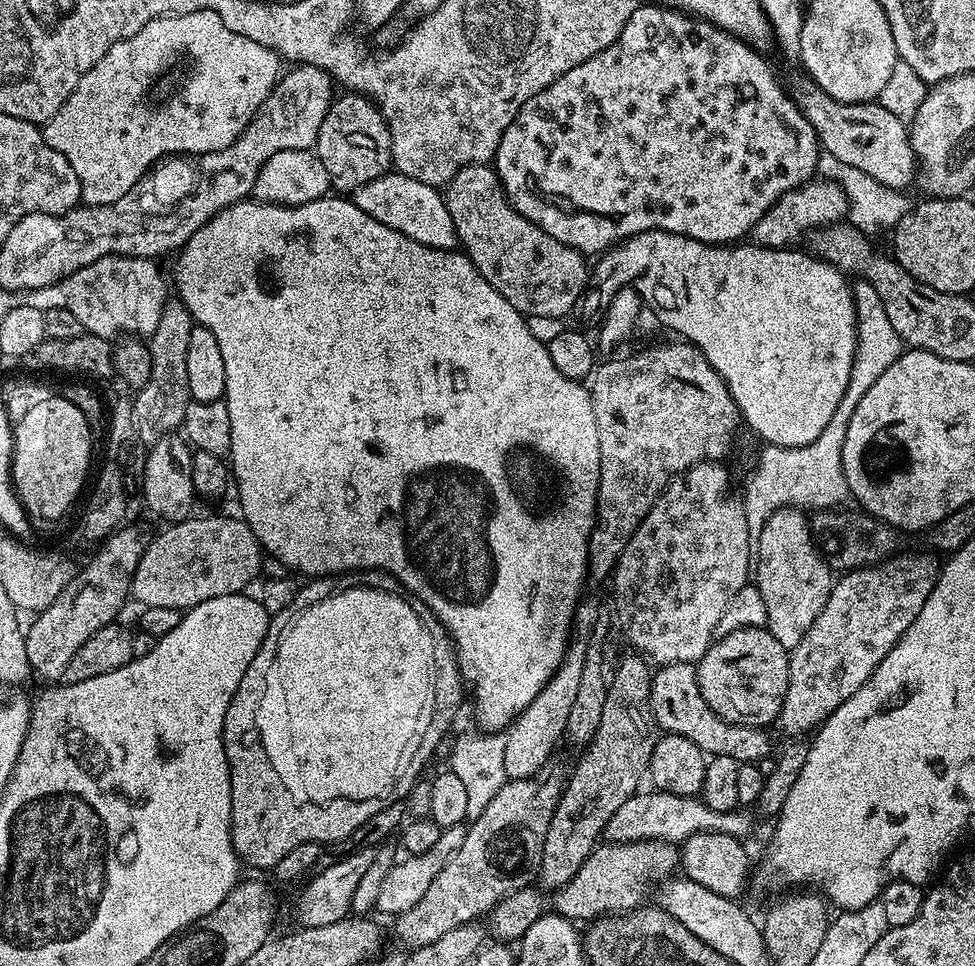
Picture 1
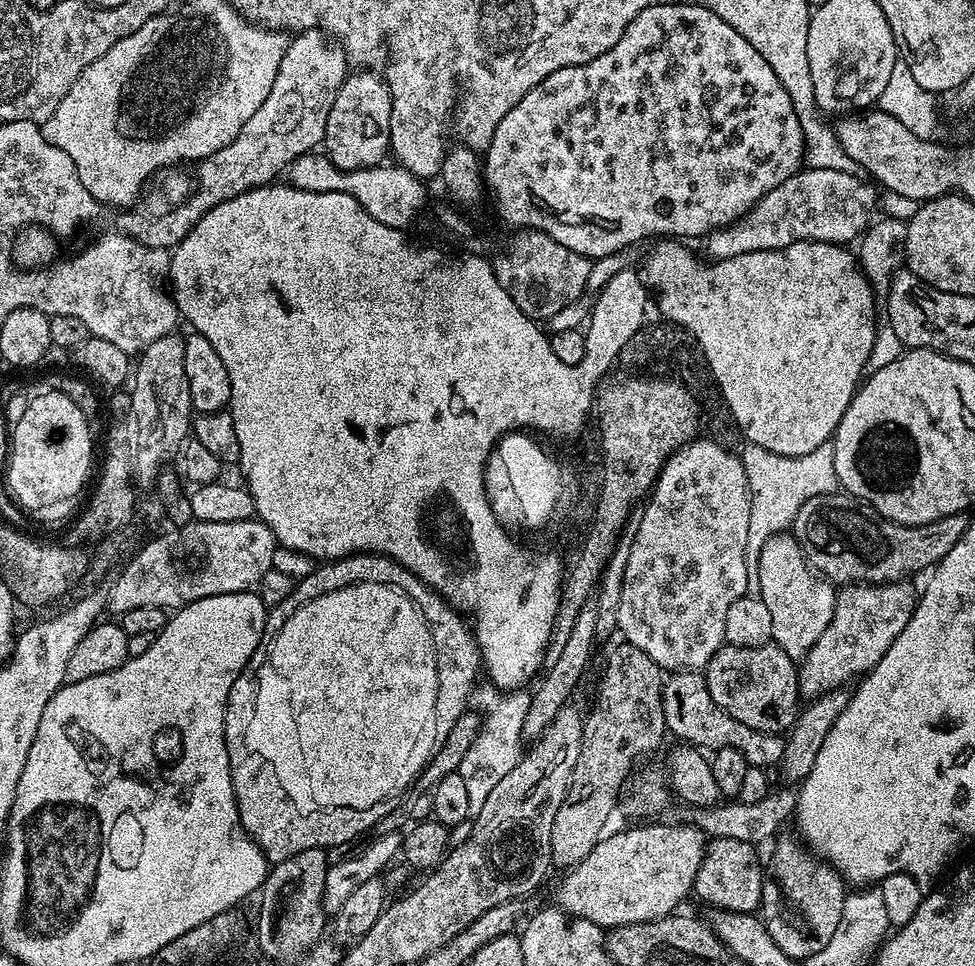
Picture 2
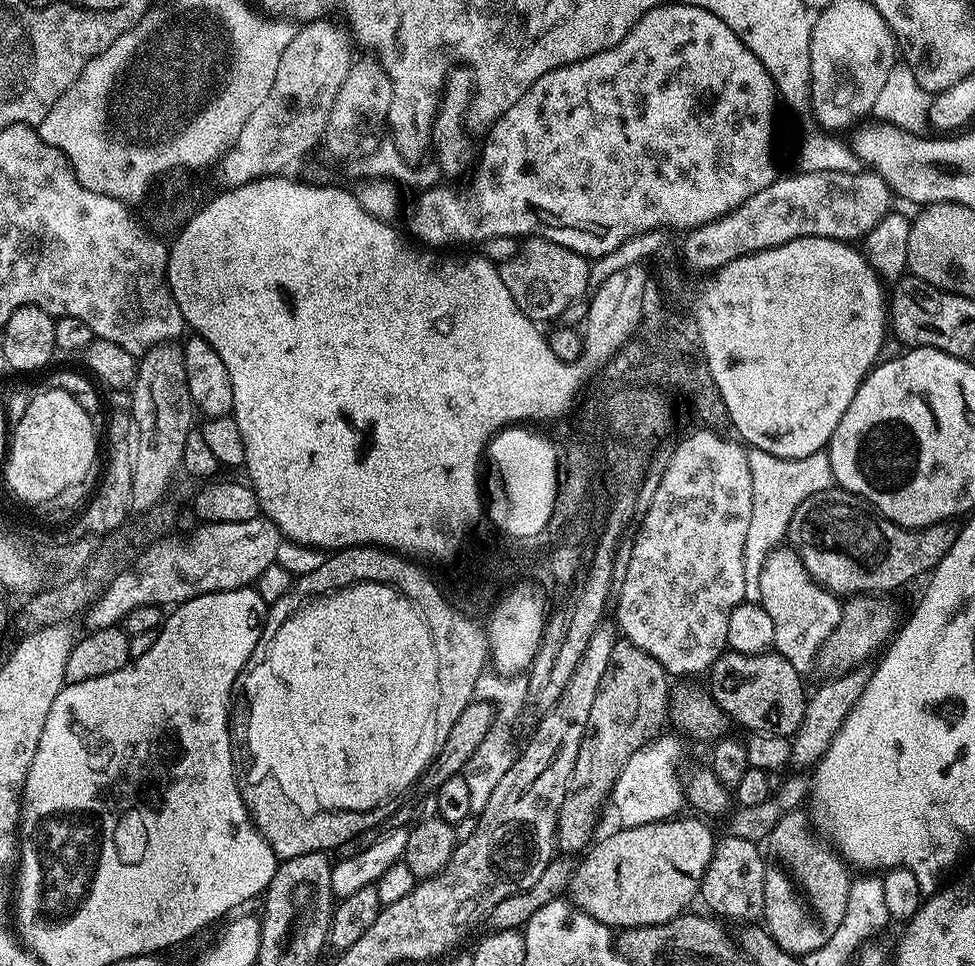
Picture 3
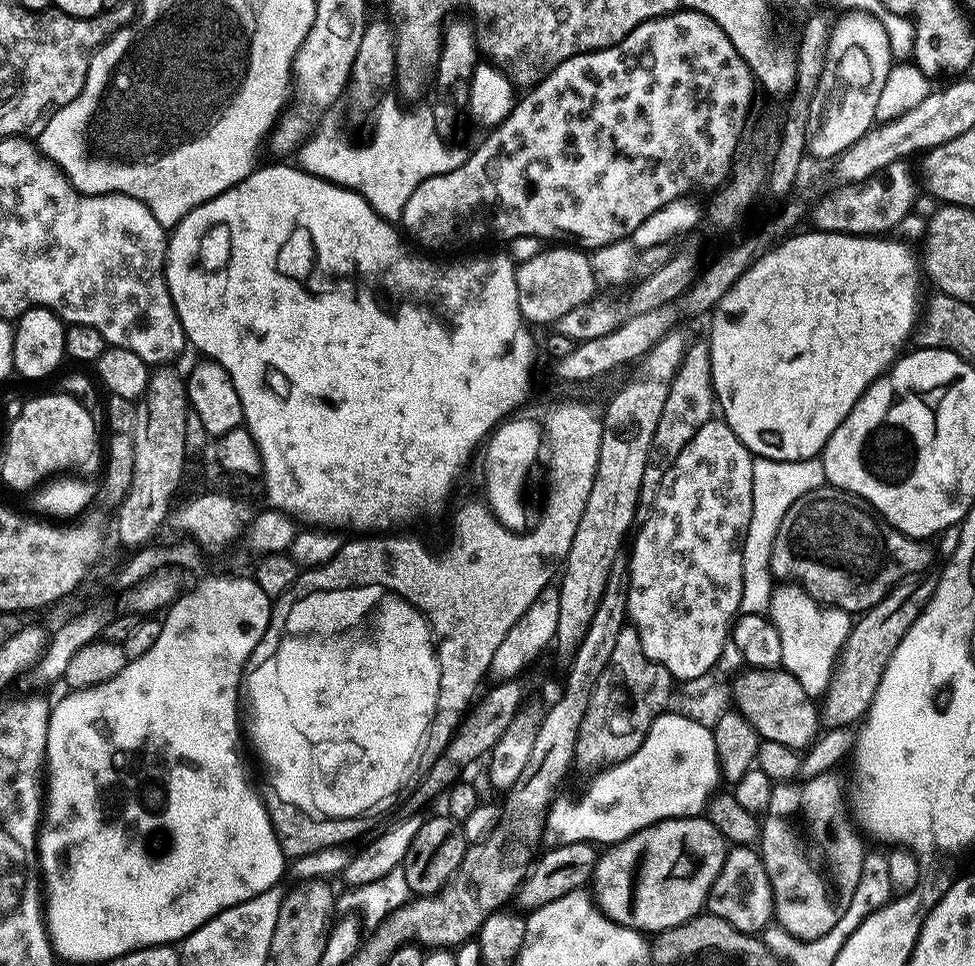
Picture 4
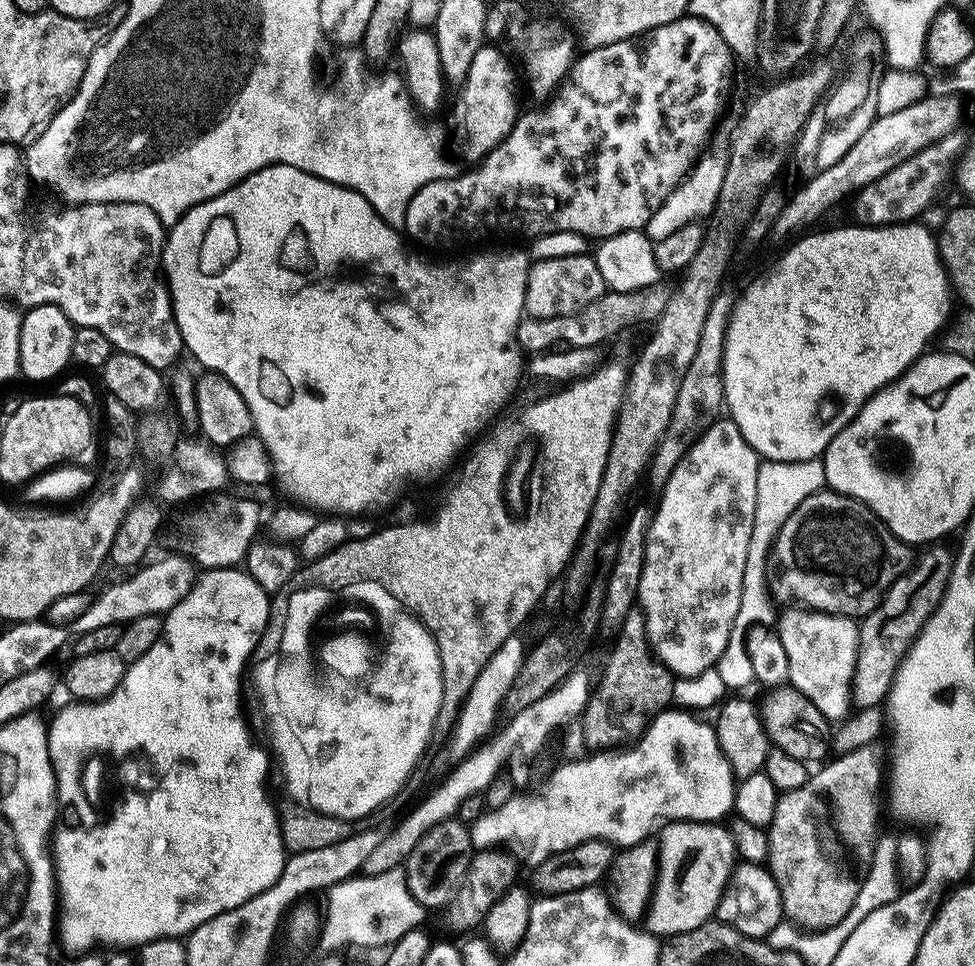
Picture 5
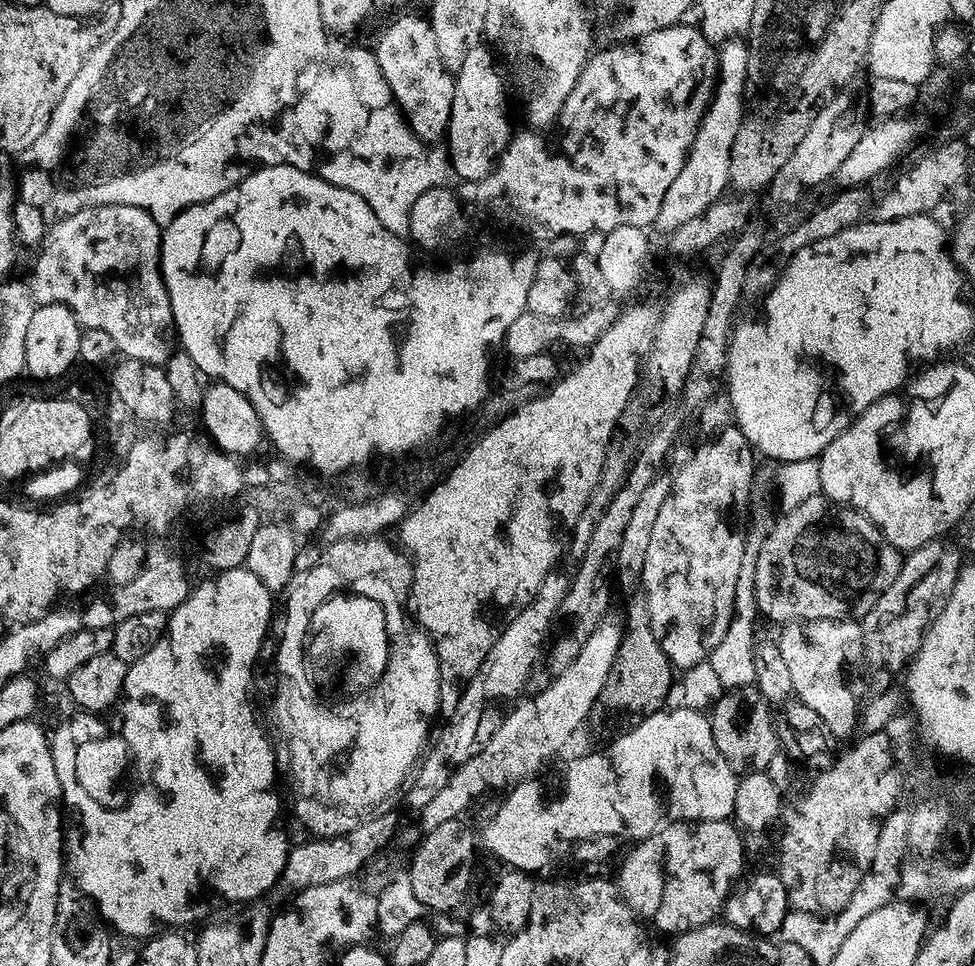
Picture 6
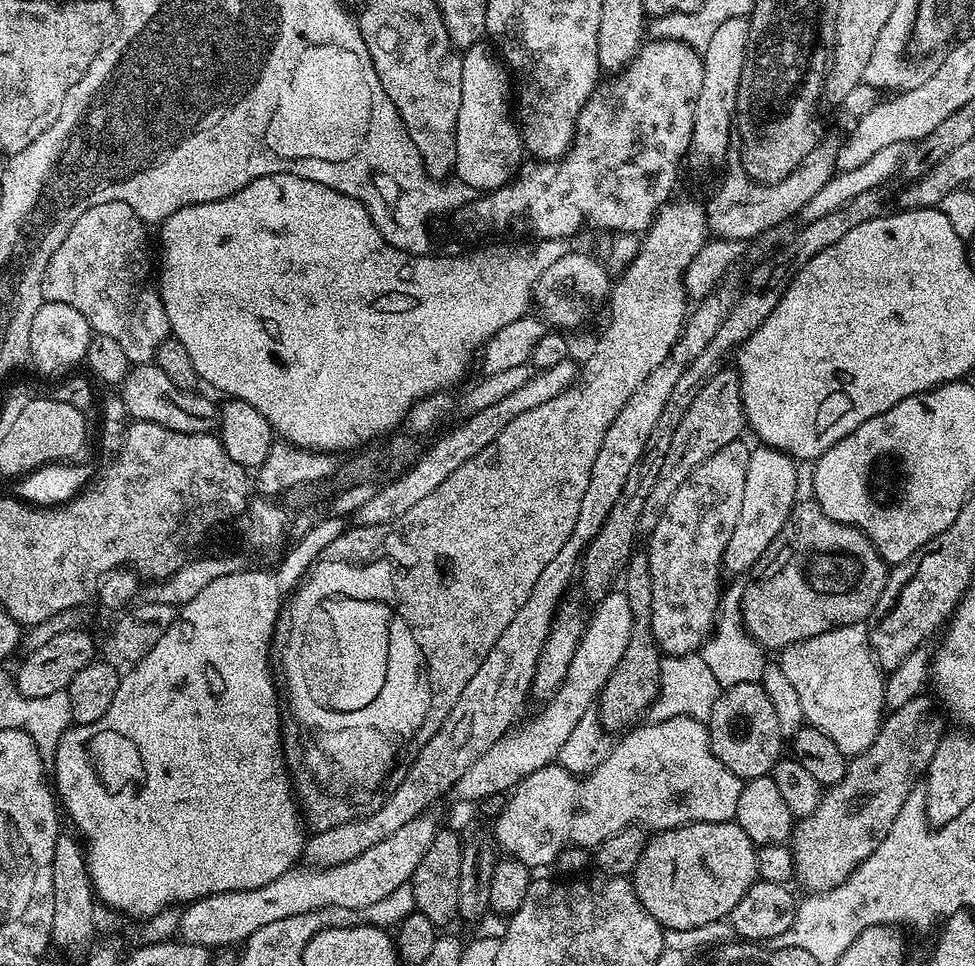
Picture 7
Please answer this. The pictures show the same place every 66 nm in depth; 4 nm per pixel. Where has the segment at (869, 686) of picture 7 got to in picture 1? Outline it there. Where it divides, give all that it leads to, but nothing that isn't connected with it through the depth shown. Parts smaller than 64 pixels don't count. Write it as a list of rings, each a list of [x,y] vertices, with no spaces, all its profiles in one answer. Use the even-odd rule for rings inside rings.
[[[796,506],[780,508],[768,519],[762,534],[754,544],[754,583],[762,594],[762,602],[766,602],[766,627],[768,632],[774,634],[774,638],[778,638],[778,642],[782,642],[782,646],[789,650],[796,648],[798,642],[802,642],[806,630],[814,626],[818,614],[822,614],[822,606],[826,606],[834,583],[833,569],[829,561],[817,545],[817,549],[812,545],[814,533],[810,527],[809,517],[804,517],[800,512],[803,511]]]

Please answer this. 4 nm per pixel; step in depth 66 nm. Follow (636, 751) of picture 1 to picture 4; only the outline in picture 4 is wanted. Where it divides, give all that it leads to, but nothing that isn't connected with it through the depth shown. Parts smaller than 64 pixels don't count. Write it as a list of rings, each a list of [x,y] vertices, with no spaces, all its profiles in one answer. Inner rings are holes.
[[[631,626],[624,627],[614,642],[606,670],[602,670],[592,687],[582,726],[578,726],[575,767],[580,767],[587,774],[595,774],[630,758],[630,754],[642,746],[652,723],[669,707],[672,684],[674,678],[666,666],[654,662],[646,650],[642,650],[638,630]]]

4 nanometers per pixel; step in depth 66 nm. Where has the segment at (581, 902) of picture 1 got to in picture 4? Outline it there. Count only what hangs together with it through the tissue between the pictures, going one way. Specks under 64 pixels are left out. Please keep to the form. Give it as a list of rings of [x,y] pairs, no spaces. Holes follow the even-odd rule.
[[[703,815],[663,820],[638,830],[620,843],[609,845],[596,859],[590,892],[599,910],[619,925],[641,934],[665,932],[705,911],[714,878],[718,878],[729,849],[724,836]]]

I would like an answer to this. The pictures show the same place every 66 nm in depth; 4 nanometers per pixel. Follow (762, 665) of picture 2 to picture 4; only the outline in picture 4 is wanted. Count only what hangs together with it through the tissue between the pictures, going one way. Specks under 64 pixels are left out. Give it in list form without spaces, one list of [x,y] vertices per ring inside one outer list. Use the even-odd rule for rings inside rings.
[[[749,667],[744,671],[735,677],[737,680],[732,684],[735,711],[743,714],[746,722],[754,726],[761,741],[780,742],[795,750],[807,749],[816,740],[821,727],[817,701],[808,696],[806,690],[802,690],[799,682],[783,667]]]

